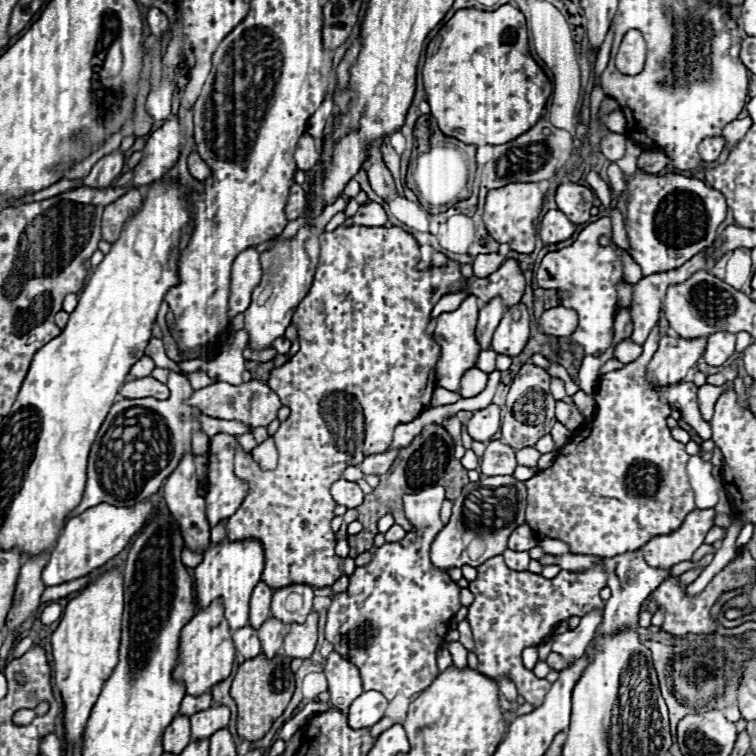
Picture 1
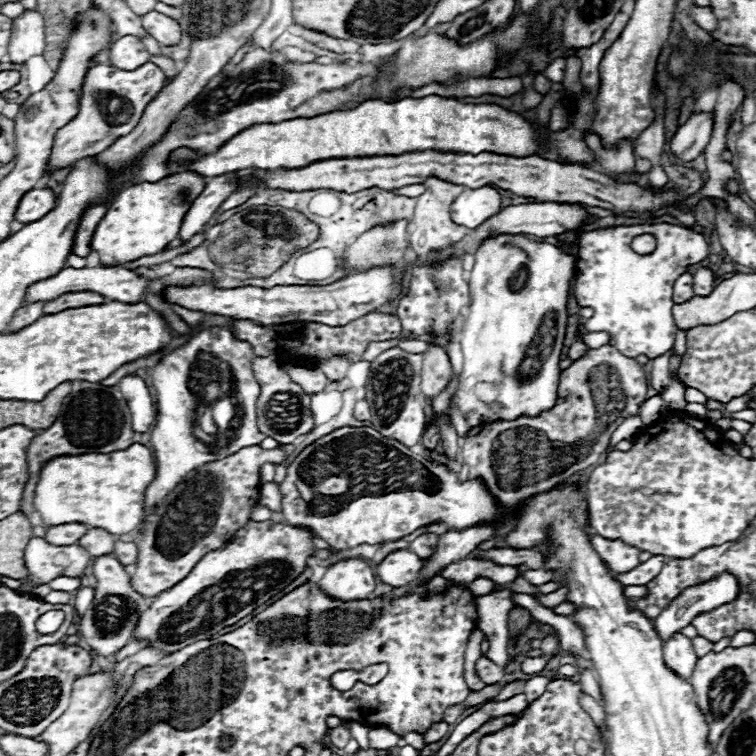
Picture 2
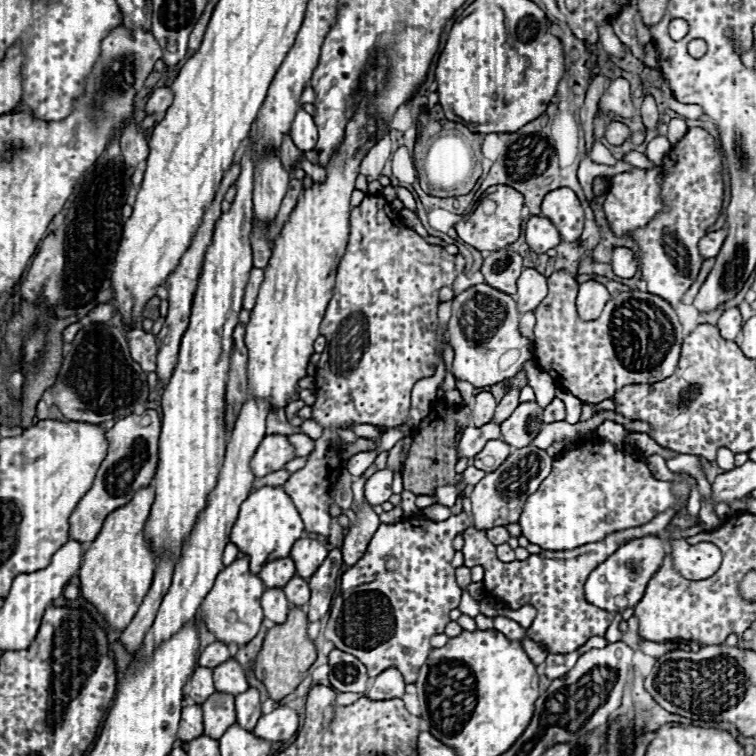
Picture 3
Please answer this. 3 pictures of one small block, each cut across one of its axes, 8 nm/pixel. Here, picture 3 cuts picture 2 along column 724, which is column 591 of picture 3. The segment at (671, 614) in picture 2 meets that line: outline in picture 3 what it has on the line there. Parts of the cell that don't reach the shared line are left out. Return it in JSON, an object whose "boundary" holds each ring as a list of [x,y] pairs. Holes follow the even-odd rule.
{"boundary":[[[650,534],[622,544],[608,560],[596,566],[588,576],[586,600],[608,612],[622,612],[628,606],[636,606],[642,600],[650,578],[660,570],[664,556],[666,556],[666,544],[660,540],[660,536]]]}

